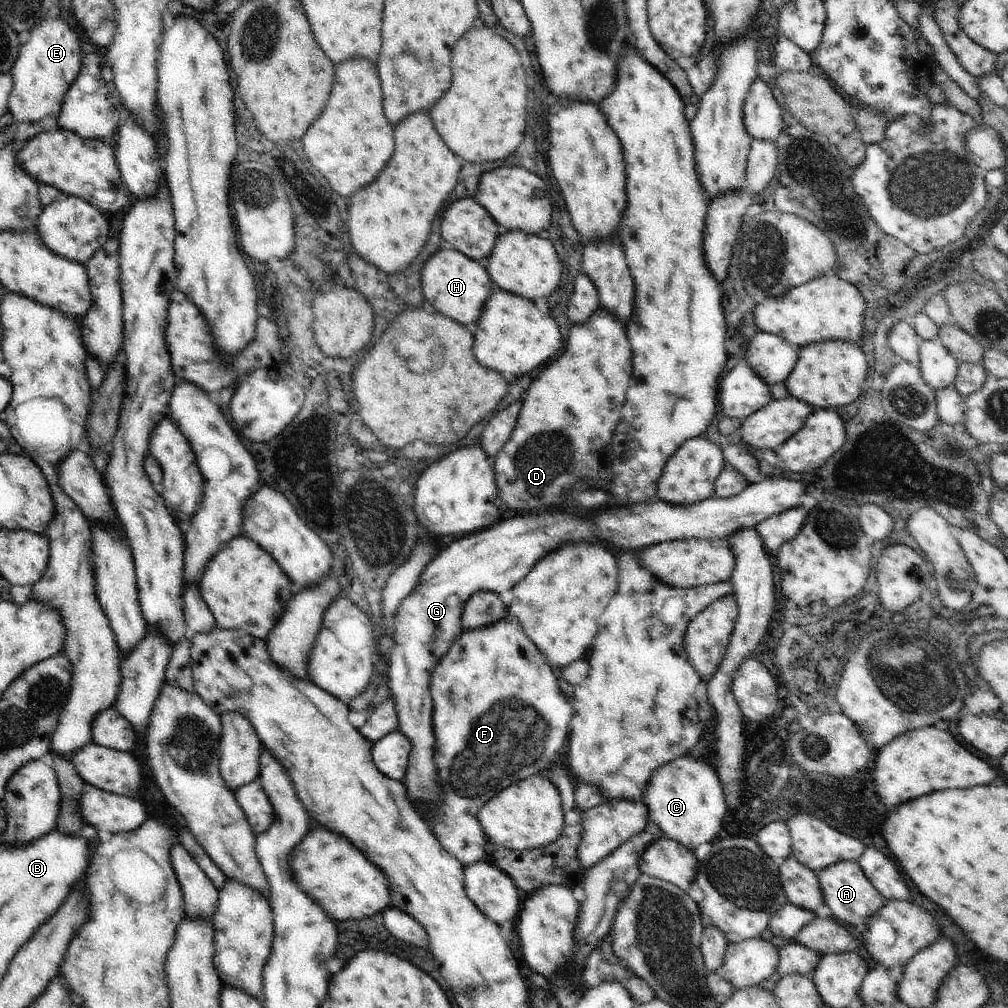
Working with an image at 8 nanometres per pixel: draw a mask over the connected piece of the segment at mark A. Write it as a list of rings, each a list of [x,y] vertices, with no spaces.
[[[838,861],[836,864],[826,866],[817,873],[824,903],[832,911],[833,917],[852,926],[866,926],[868,919],[878,912],[887,900],[870,884],[858,861]]]

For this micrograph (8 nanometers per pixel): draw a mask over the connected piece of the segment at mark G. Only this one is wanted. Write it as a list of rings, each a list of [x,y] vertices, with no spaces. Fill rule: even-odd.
[[[771,476],[770,478],[761,479],[759,482],[754,484],[749,484],[740,494],[736,496],[731,496],[730,498],[720,498],[720,497],[710,497],[706,498],[702,502],[698,502],[698,504],[692,504],[692,506],[674,506],[674,504],[668,504],[667,502],[662,502],[662,500],[658,500],[658,502],[654,502],[654,504],[642,504],[642,506],[628,506],[628,508],[622,508],[622,510],[618,510],[618,508],[612,508],[612,510],[608,510],[608,512],[602,512],[602,514],[596,514],[594,518],[574,518],[572,514],[540,514],[540,516],[506,516],[508,520],[504,520],[504,516],[502,518],[498,518],[498,524],[496,526],[492,526],[492,528],[486,528],[486,530],[482,530],[482,532],[478,532],[478,534],[472,534],[472,536],[466,536],[466,538],[462,538],[462,540],[456,540],[456,542],[452,542],[450,546],[446,546],[424,570],[422,570],[422,574],[420,574],[420,580],[418,580],[418,584],[414,586],[414,590],[402,600],[402,606],[398,606],[398,612],[396,612],[396,618],[394,618],[394,626],[396,626],[396,630],[394,630],[394,646],[392,647],[392,654],[388,655],[388,667],[386,668],[386,684],[390,687],[392,700],[395,700],[396,703],[396,714],[398,717],[398,732],[402,732],[404,736],[407,736],[412,742],[412,750],[410,753],[410,764],[408,764],[408,774],[406,774],[406,786],[408,786],[408,796],[412,798],[412,800],[418,800],[418,798],[422,798],[424,802],[426,800],[430,800],[430,798],[438,798],[438,782],[436,782],[436,774],[434,774],[434,762],[432,762],[432,754],[434,754],[434,744],[436,744],[436,738],[434,736],[434,726],[432,724],[433,721],[433,698],[430,692],[430,680],[432,678],[433,670],[436,668],[436,664],[444,658],[444,654],[448,652],[448,648],[450,648],[450,644],[462,634],[462,610],[464,610],[464,604],[474,596],[474,594],[478,592],[486,592],[486,590],[490,590],[490,592],[498,593],[499,595],[507,596],[510,593],[511,588],[516,586],[516,582],[520,582],[522,578],[532,570],[532,566],[538,562],[538,558],[542,558],[542,554],[548,554],[550,550],[554,550],[554,546],[562,546],[562,542],[578,542],[578,540],[586,540],[586,542],[596,542],[596,540],[600,540],[600,542],[610,542],[610,544],[614,544],[616,548],[624,548],[624,550],[642,550],[642,548],[648,548],[648,544],[660,544],[668,541],[677,541],[677,540],[692,540],[692,539],[706,539],[706,540],[720,540],[726,539],[728,536],[734,534],[734,532],[738,532],[738,530],[742,530],[742,528],[755,528],[757,524],[760,524],[762,521],[770,518],[771,516],[782,514],[787,510],[792,510],[792,508],[798,508],[802,504],[802,496],[806,495],[804,492],[804,484],[800,481],[792,480],[788,477],[775,478]]]

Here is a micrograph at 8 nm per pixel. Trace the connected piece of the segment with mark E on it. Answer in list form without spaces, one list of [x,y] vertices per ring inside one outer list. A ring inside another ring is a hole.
[[[56,16],[54,20],[46,18],[44,22],[34,26],[30,39],[20,46],[18,58],[9,70],[14,80],[14,88],[9,98],[9,111],[14,120],[34,124],[50,115],[57,120],[64,96],[82,68],[83,55],[76,32],[62,16]]]

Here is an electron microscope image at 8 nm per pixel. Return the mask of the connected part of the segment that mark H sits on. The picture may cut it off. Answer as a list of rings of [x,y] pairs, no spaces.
[[[452,247],[436,252],[430,262],[426,262],[422,270],[422,288],[425,299],[436,311],[467,328],[472,328],[478,322],[486,303],[496,289],[486,270],[485,262],[472,260]]]

